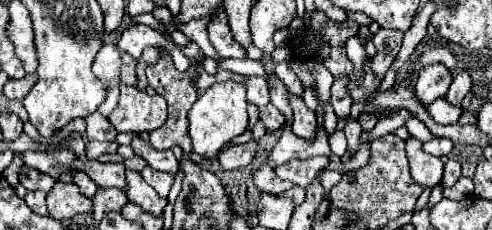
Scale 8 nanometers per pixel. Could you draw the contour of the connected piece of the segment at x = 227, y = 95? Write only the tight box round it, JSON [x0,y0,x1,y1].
[189,81,247,159]

